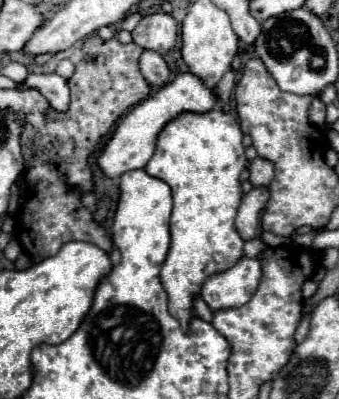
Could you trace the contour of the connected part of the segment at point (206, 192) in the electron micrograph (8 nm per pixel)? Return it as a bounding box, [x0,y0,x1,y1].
[144,109,246,331]

